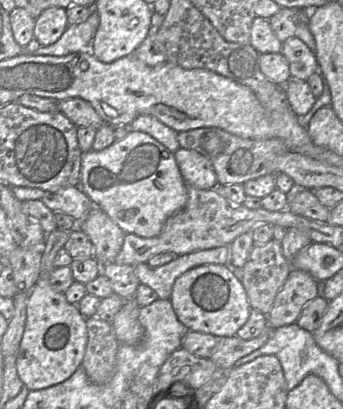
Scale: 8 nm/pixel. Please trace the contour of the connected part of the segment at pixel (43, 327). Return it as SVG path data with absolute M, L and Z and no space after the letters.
M56 229L46 235L45 249L41 261L41 274L29 293L25 329L16 354L18 376L29 390L45 389L64 382L77 370L84 358L88 340L87 318L81 314L77 305L67 301L64 293L55 291L48 280L50 272L55 269L55 257L58 251L64 248L70 232Z

